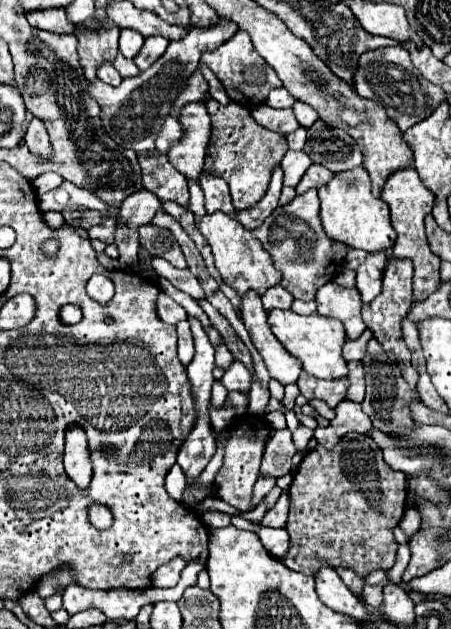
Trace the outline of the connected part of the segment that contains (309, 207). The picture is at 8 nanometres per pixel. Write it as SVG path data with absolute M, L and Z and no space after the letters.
M310 188L302 196L296 196L290 204L276 208L260 228L252 230L252 236L260 240L262 248L272 256L274 268L282 274L282 286L298 300L310 302L320 286L334 280L338 266L344 262L348 248L326 236L320 222L318 190Z

